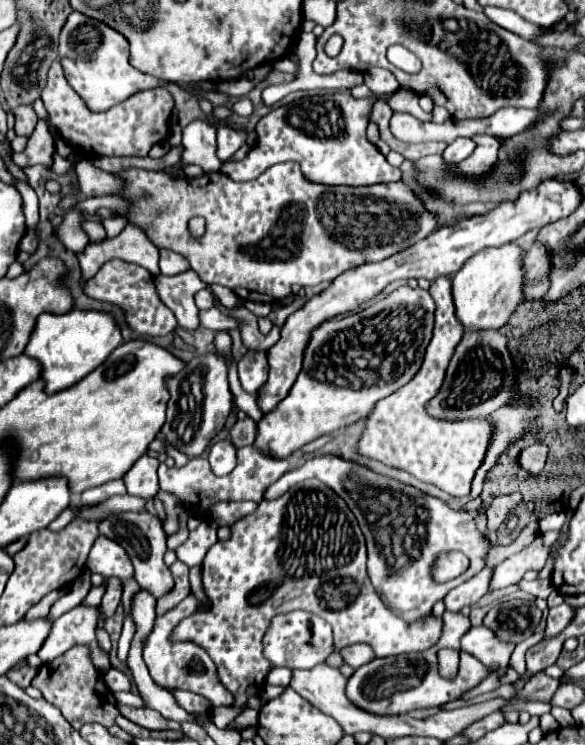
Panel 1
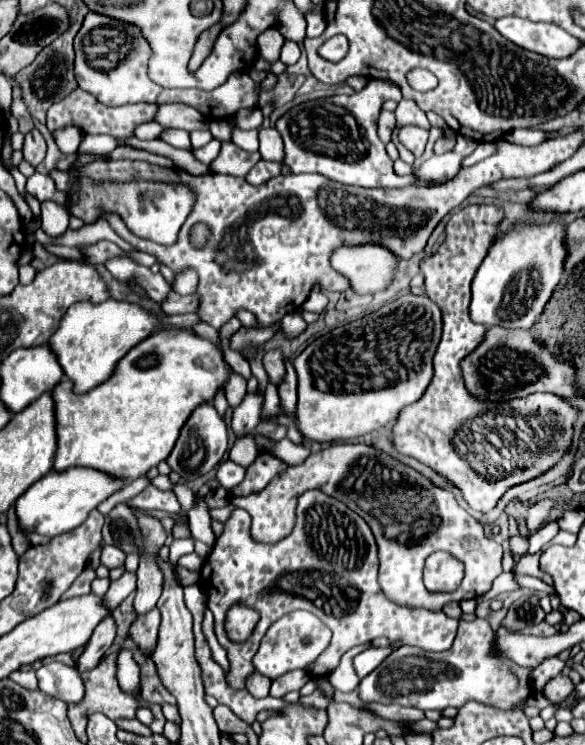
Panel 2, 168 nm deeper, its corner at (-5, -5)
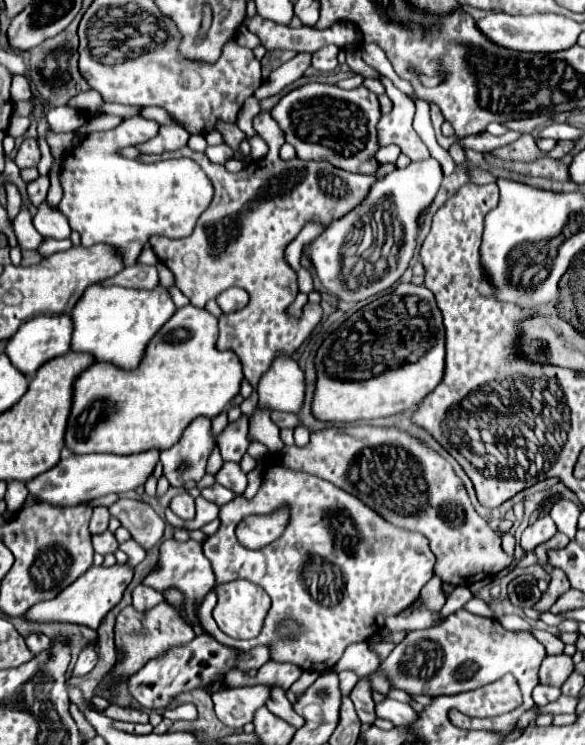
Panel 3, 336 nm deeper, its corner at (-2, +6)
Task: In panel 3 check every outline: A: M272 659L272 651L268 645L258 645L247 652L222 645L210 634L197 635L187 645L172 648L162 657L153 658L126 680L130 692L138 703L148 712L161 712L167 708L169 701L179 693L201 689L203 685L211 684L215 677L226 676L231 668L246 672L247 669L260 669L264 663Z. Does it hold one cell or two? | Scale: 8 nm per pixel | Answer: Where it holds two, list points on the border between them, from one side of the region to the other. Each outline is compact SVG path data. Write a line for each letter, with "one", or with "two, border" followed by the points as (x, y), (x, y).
A: one

